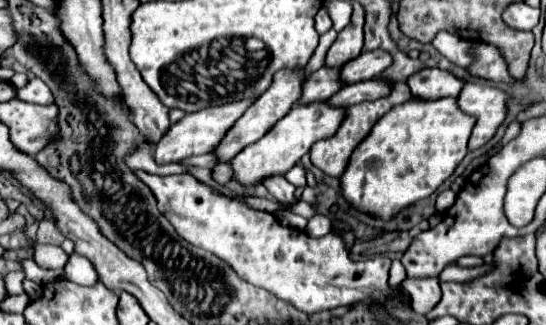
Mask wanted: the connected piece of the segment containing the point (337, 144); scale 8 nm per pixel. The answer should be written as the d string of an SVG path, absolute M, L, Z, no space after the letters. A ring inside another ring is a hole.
M396 83L390 97L382 97L382 99L376 99L376 101L364 101L364 103L358 103L358 105L352 105L348 107L348 115L346 119L342 121L336 137L330 137L326 141L318 141L312 151L310 151L310 159L312 163L324 171L326 175L332 175L332 177L340 177L344 173L344 167L348 165L348 157L352 155L352 151L356 149L356 145L360 145L360 141L372 131L372 125L376 125L376 121L380 117L384 117L394 105L400 105L400 103L406 103L410 99L410 89L406 83Z

